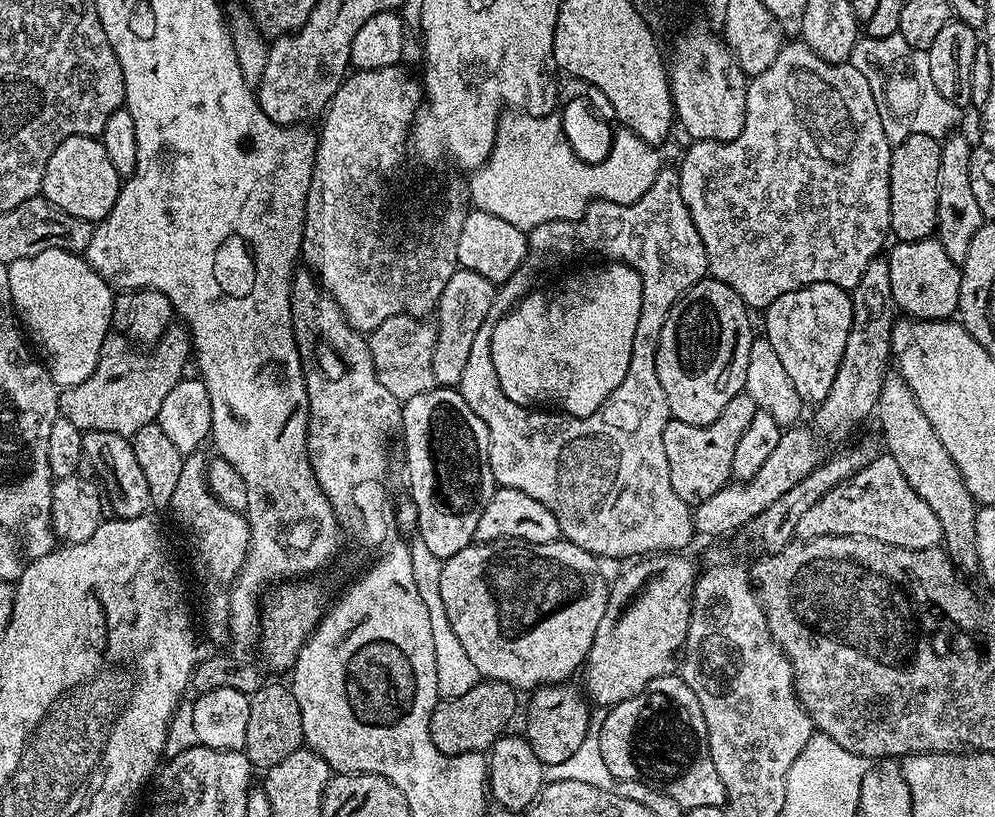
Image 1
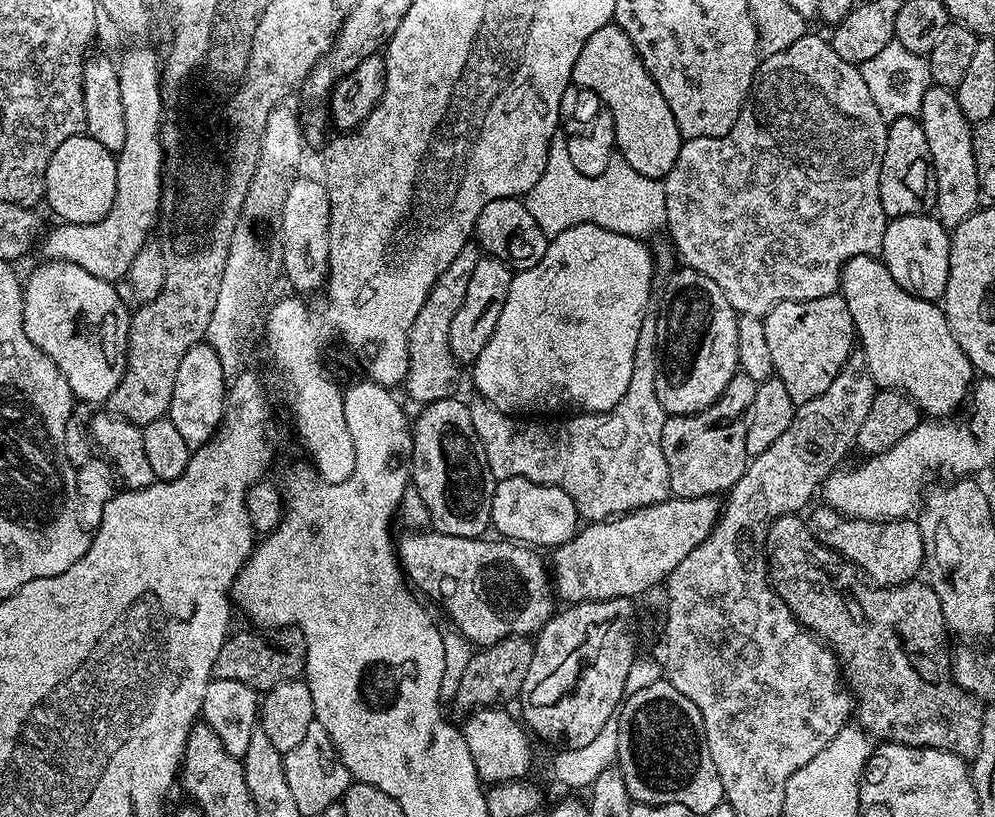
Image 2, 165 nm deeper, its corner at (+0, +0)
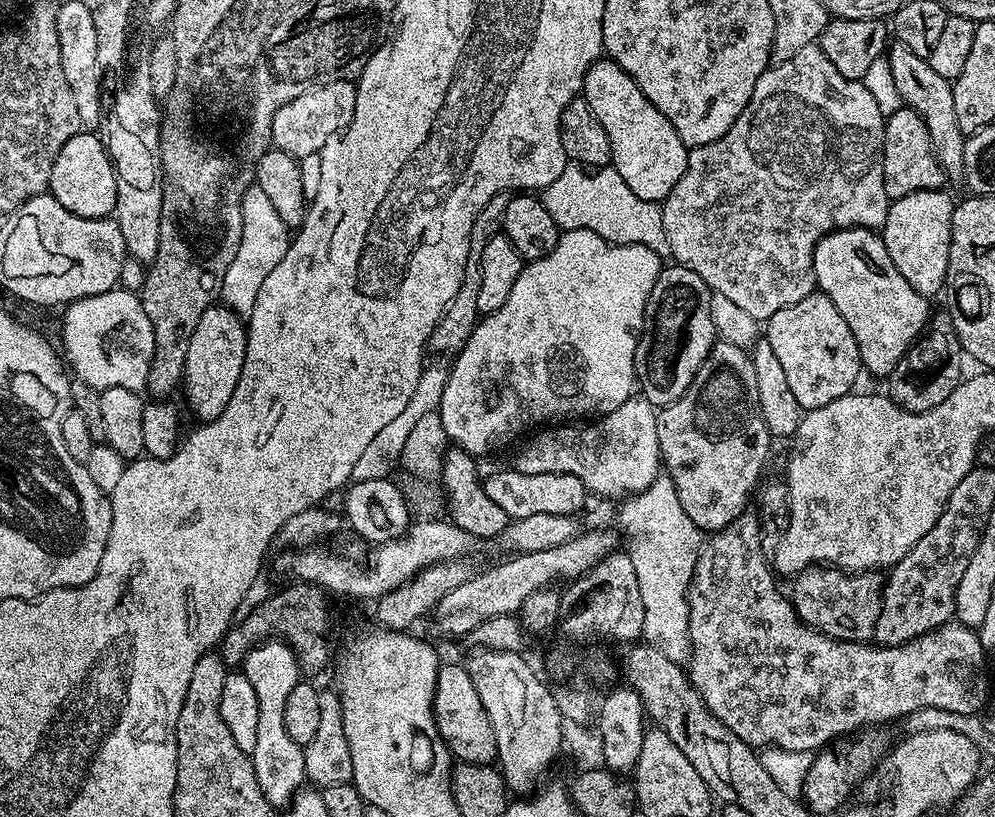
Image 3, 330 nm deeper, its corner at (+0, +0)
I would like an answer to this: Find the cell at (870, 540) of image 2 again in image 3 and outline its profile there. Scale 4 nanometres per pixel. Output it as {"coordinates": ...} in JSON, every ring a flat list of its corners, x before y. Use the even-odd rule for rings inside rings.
{"coordinates":[[809,566,791,581,792,608,803,624,816,628,835,640,868,642,876,635,876,623,882,611,885,577,879,571,845,572,831,566]]}

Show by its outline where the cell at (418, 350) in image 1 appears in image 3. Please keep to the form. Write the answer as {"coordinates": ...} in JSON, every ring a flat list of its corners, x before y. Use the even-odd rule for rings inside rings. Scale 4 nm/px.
{"coordinates":[[507,192,494,194,494,198,490,198,490,202,486,202,486,206,482,206,482,211,478,213,478,218,474,218,474,227,471,228,470,238,468,239,470,242,470,254,466,258,466,274,462,278,462,286,458,290,454,302,450,302,450,306,442,314,442,318,434,326,434,330,430,334,427,346,429,353,437,352,440,355,437,357,440,358,455,357,456,353,462,350,462,346,466,346,470,334,476,329,478,317,481,315,478,310,478,286,482,286,482,270,480,269,482,250,486,250,486,242,490,242,490,238,501,235,504,227,506,206,510,206,511,201,512,196]]}

